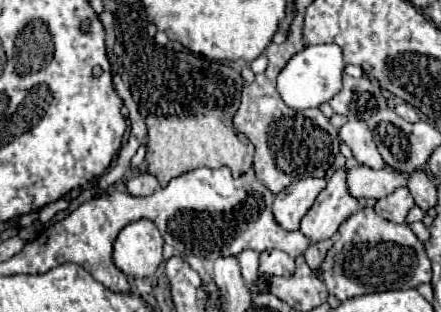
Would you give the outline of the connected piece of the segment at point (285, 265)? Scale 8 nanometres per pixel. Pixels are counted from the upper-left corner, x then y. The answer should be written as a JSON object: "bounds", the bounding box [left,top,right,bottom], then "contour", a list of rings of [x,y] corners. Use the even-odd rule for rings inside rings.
{"bounds":[259,251,295,275],"contour":[[[263,251],[259,255],[259,273],[261,275],[291,275],[295,271],[295,261],[285,251]]]}

